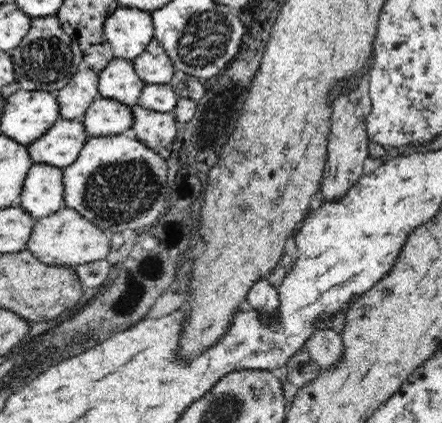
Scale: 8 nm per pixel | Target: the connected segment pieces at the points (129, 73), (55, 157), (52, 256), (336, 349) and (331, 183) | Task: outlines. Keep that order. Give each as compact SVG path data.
M114 59L99 73L97 93L99 97L116 100L131 108L139 104L145 85L136 73L134 61Z
M58 119L49 132L27 148L32 164L46 163L65 169L84 149L89 138L84 123L79 120Z
M65 207L59 212L35 220L26 248L44 264L74 267L105 259L111 251L110 239L111 235L107 232L100 230L78 212Z
M317 329L306 340L304 347L309 352L310 358L318 362L321 368L332 368L340 364L344 356L344 344L342 338L334 332L334 329Z
M342 91L331 105L333 112L330 119L328 156L326 156L325 169L321 179L324 203L327 200L340 201L342 196L346 196L346 192L364 175L362 166L364 166L364 160L369 157L368 144L370 139L367 135L367 126L358 110L357 102L350 102L350 93Z

